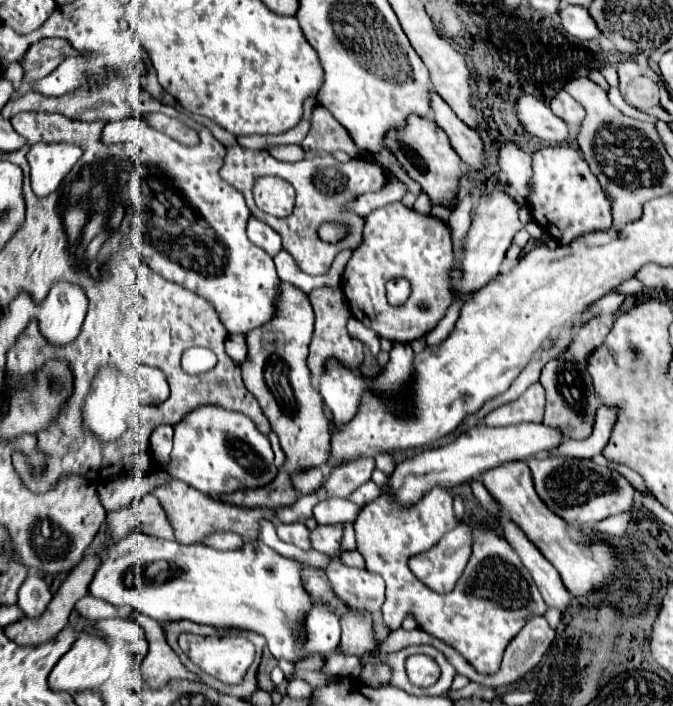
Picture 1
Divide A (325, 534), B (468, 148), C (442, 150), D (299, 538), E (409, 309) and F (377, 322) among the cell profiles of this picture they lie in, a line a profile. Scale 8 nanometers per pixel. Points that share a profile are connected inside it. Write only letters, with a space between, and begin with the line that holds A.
A
B
C
D
E F

